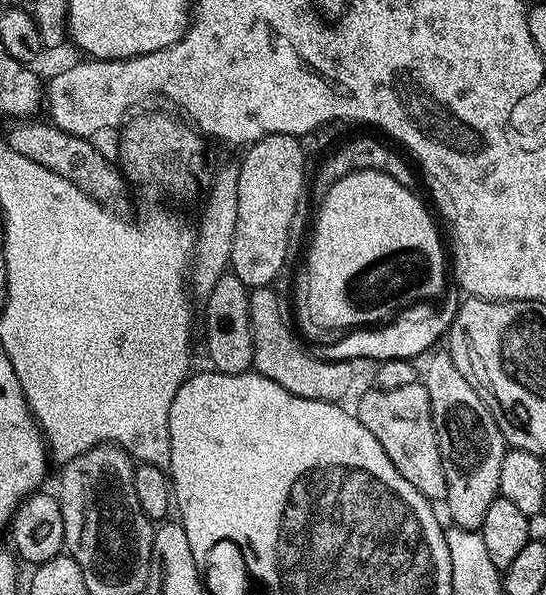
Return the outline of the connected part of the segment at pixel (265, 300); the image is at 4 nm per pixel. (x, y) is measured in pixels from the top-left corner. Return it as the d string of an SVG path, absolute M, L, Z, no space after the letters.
M271 286L252 289L247 296L247 321L251 323L251 347L254 373L281 384L285 392L301 396L305 400L342 403L343 397L351 390L355 382L355 370L350 361L329 362L326 358L311 354L295 339L287 318L283 315L283 302Z

